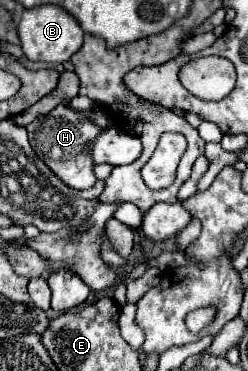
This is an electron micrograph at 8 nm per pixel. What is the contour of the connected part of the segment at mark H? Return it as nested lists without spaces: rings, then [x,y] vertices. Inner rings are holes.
[[[57,105],[51,113],[37,117],[31,125],[27,125],[29,143],[39,159],[43,159],[51,171],[71,189],[89,189],[97,181],[93,175],[93,159],[89,155],[89,143],[101,133],[87,117],[73,111],[71,107]]]

